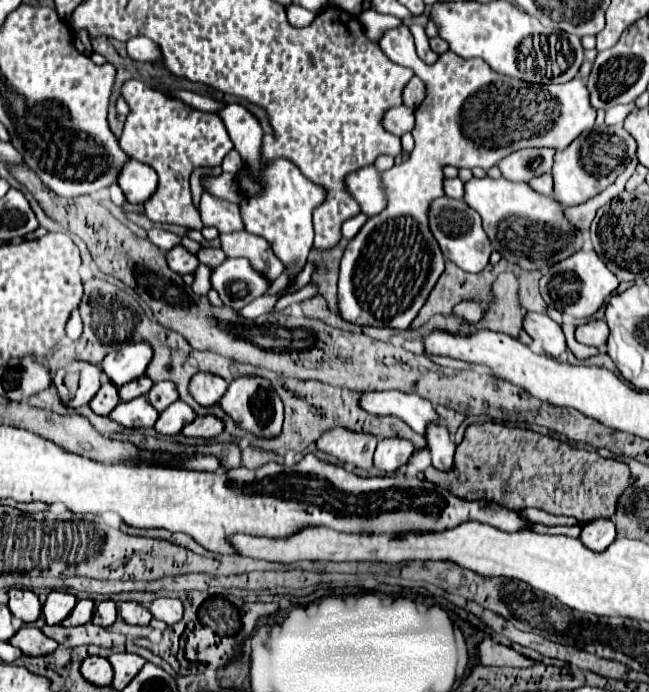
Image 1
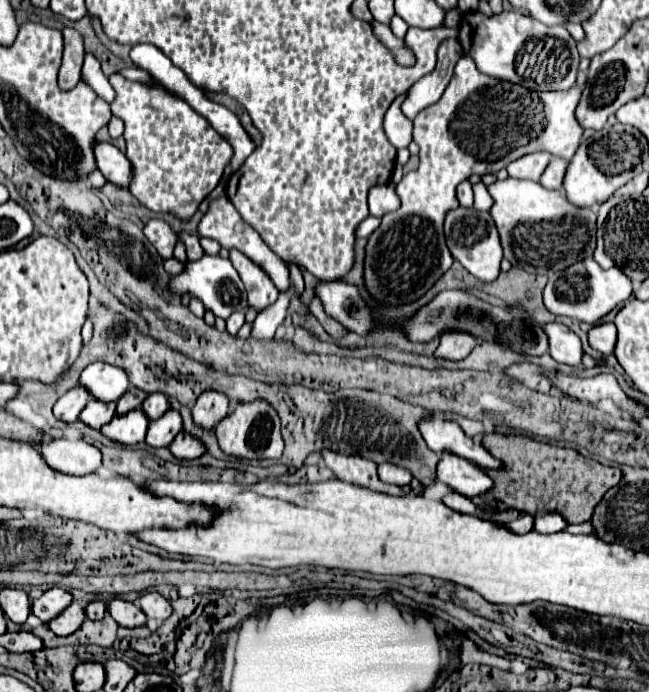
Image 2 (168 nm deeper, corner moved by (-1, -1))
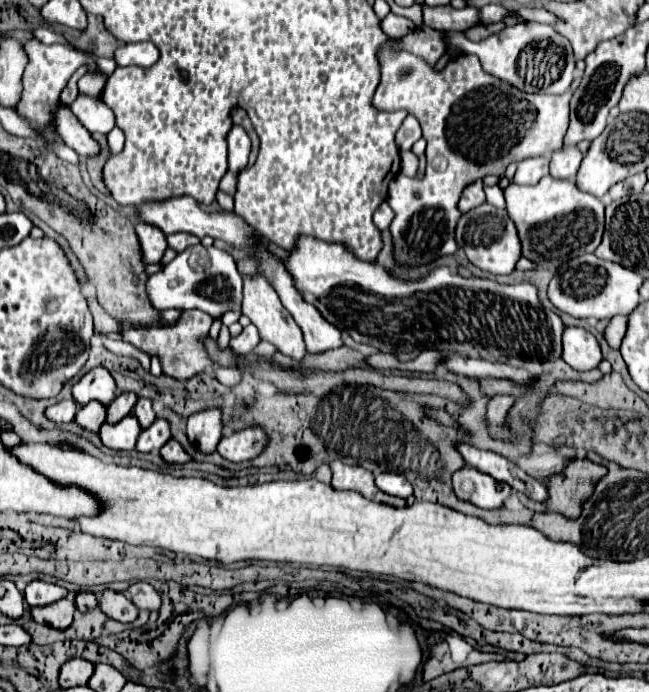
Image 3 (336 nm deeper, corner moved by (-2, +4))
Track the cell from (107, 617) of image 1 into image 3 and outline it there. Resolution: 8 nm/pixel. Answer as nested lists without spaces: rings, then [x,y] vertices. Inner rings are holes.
[[[79,592],[77,598],[75,598],[75,606],[77,606],[79,612],[89,612],[89,610],[97,608],[99,602],[97,602],[93,592]]]

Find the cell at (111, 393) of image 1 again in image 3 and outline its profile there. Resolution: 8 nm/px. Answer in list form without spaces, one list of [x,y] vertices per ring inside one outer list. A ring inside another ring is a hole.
[[[93,400],[93,402],[79,408],[79,412],[75,416],[75,422],[81,428],[87,428],[91,432],[99,432],[101,424],[105,422],[105,416],[107,416],[107,408],[103,404],[99,404],[97,400]]]

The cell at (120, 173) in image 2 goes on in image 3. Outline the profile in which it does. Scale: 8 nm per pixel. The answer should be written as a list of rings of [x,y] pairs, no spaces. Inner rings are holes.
[[[63,110],[57,112],[57,118],[55,118],[55,126],[57,126],[57,132],[61,136],[61,140],[71,146],[81,158],[89,158],[89,156],[97,156],[101,146],[99,142],[79,124],[77,118],[71,116],[69,110]]]

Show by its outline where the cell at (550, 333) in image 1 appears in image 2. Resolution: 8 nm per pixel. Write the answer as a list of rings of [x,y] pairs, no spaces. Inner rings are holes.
[[[548,323],[544,325],[544,331],[550,339],[550,355],[564,365],[576,367],[582,363],[582,343],[576,333],[572,333],[566,325],[560,323]]]

